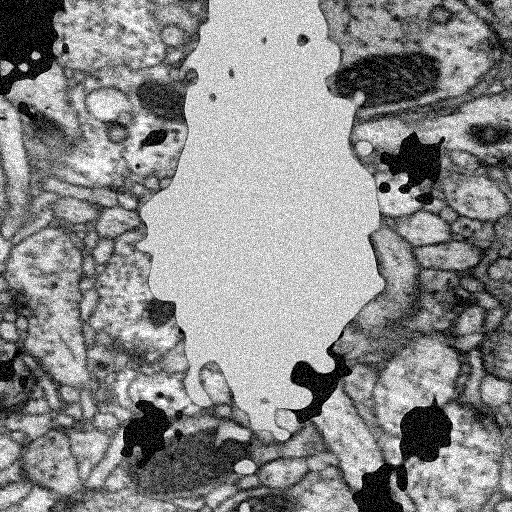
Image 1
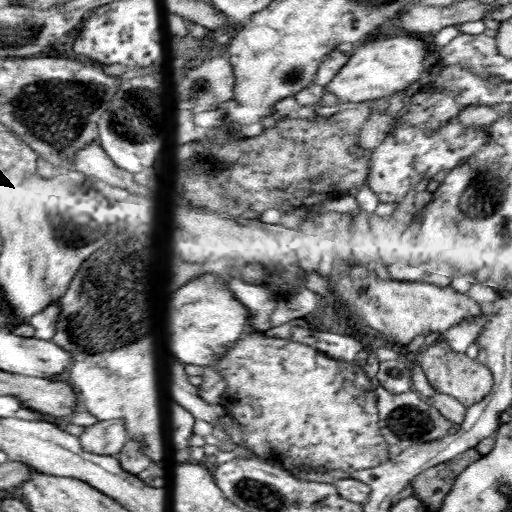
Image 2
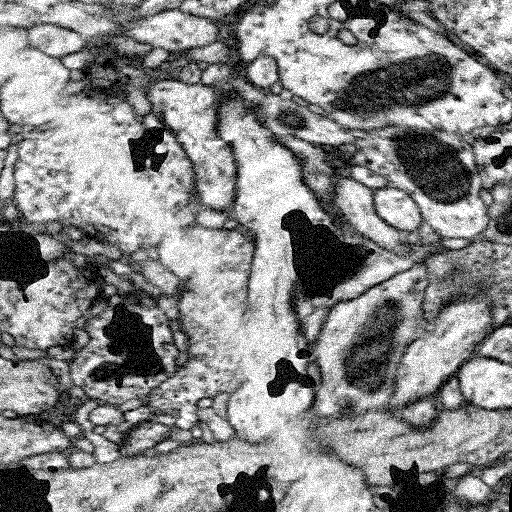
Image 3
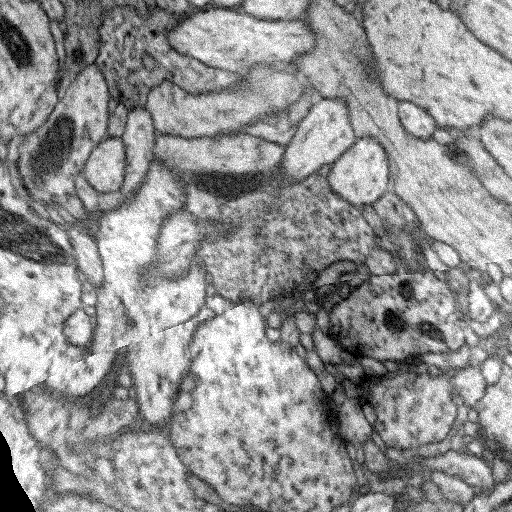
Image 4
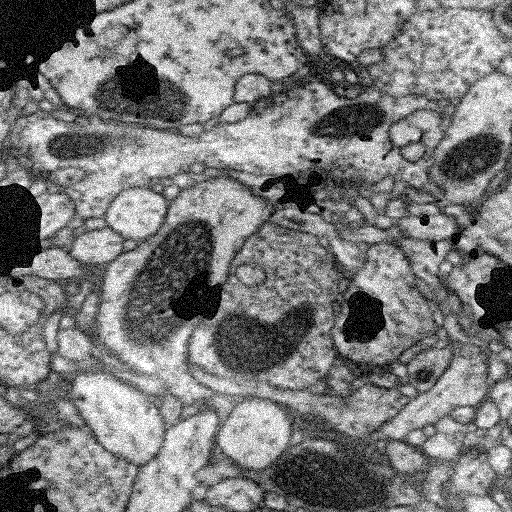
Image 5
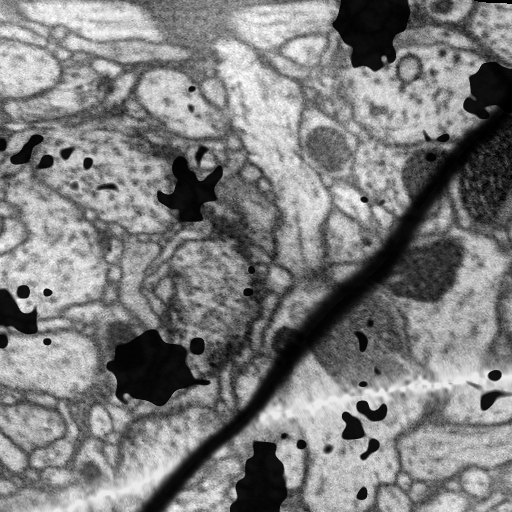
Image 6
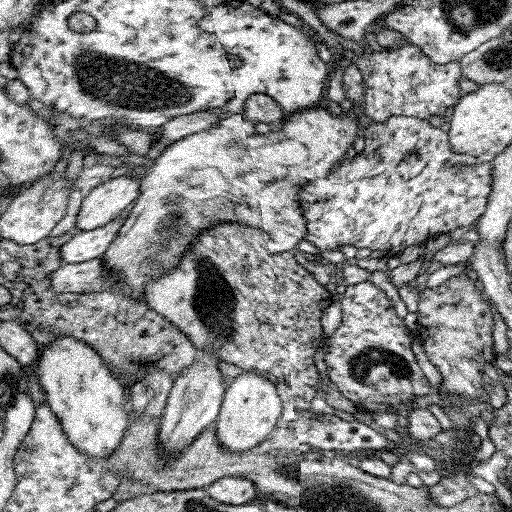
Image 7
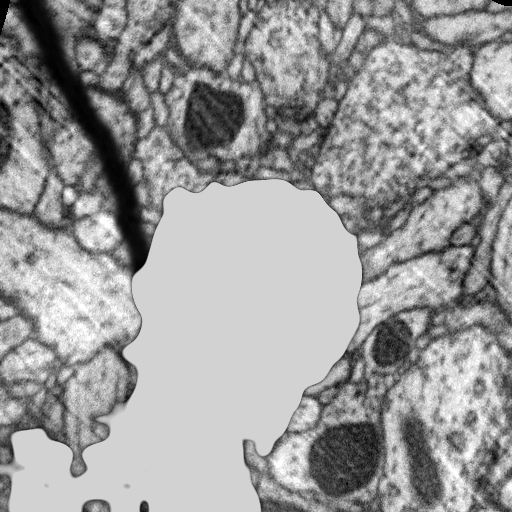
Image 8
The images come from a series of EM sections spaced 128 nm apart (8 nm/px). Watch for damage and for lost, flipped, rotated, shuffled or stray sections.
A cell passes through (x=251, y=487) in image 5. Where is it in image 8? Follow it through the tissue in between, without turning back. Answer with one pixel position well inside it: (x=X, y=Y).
(x=99, y=231)

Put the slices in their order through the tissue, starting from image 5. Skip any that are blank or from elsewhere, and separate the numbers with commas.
5, 1, 7, 4, 3, 8, 6, 2

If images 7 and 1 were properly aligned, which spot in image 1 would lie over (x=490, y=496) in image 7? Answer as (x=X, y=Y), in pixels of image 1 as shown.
(x=41, y=435)

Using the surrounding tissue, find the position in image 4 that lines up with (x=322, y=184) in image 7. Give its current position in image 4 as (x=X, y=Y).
(x=188, y=336)

